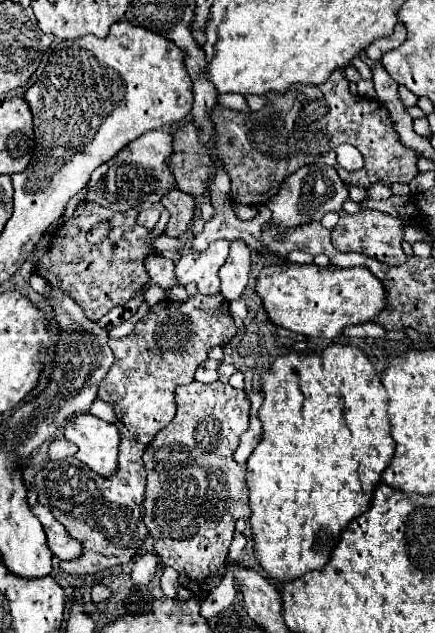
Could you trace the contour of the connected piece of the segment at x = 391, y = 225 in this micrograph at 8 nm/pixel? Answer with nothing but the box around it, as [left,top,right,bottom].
[331,210,407,266]

